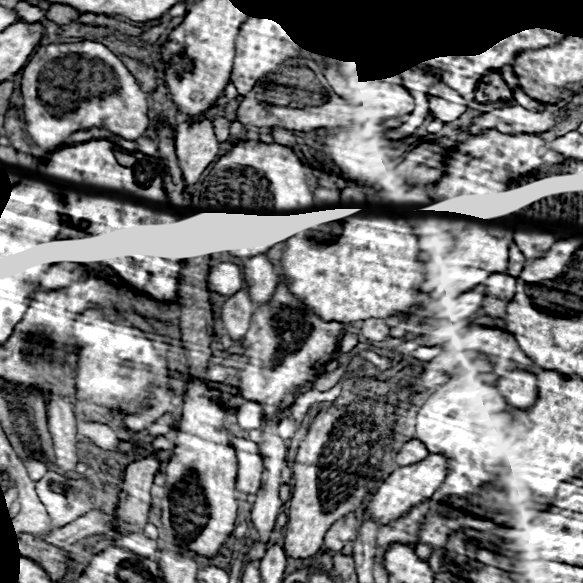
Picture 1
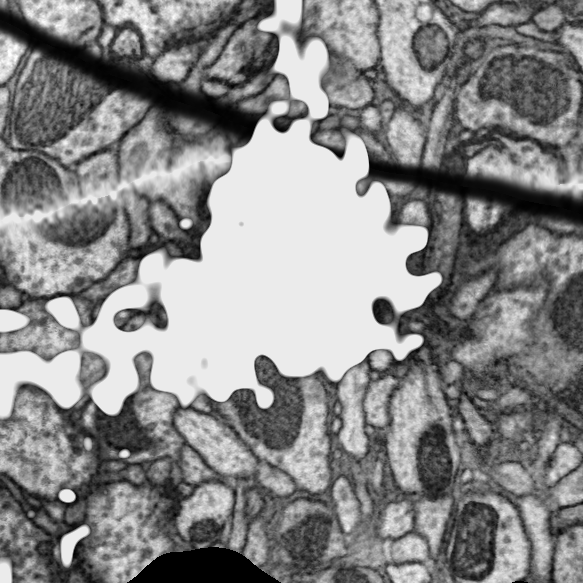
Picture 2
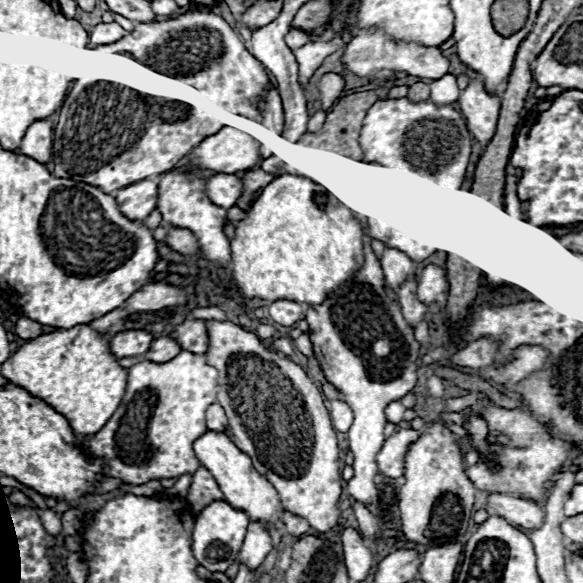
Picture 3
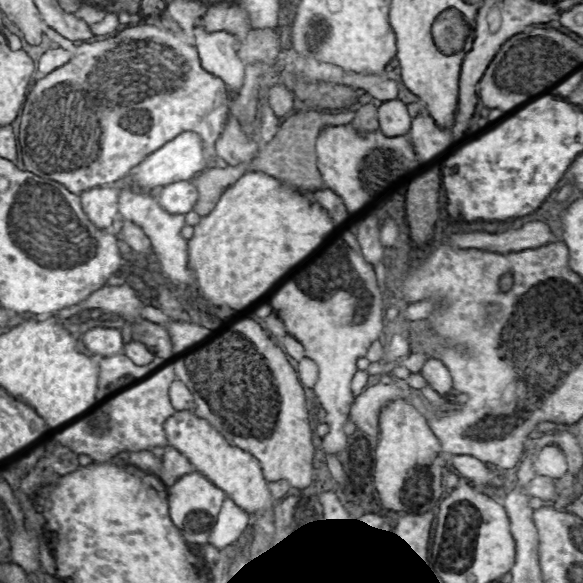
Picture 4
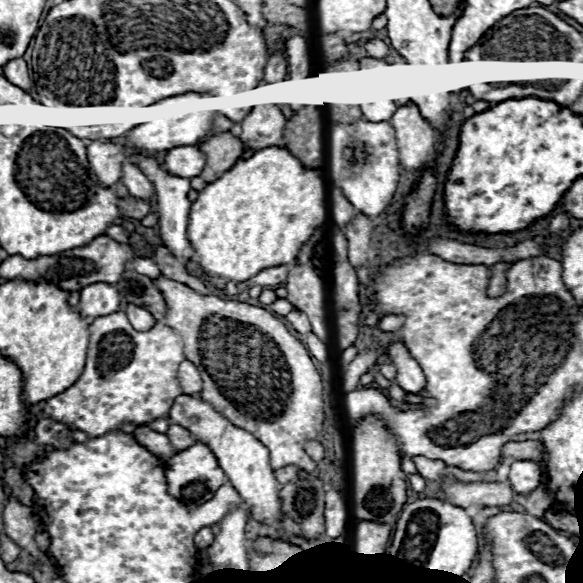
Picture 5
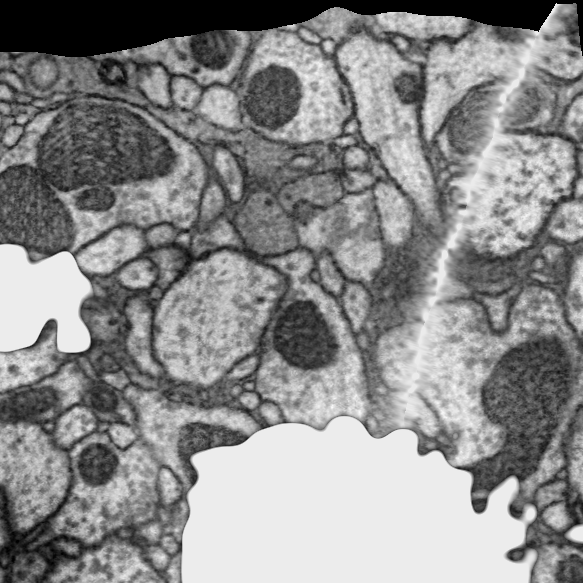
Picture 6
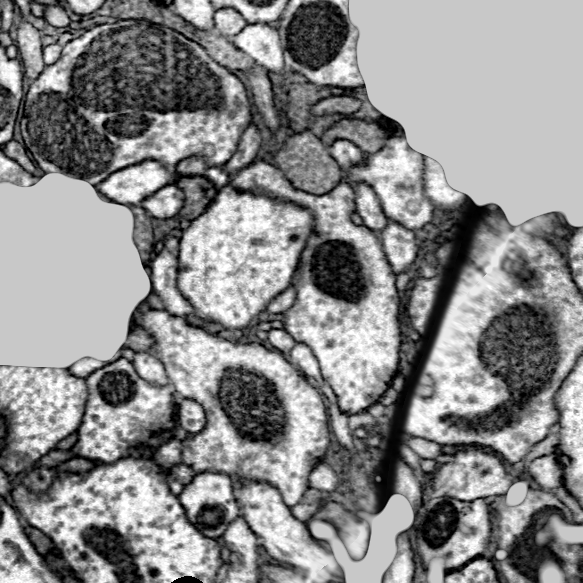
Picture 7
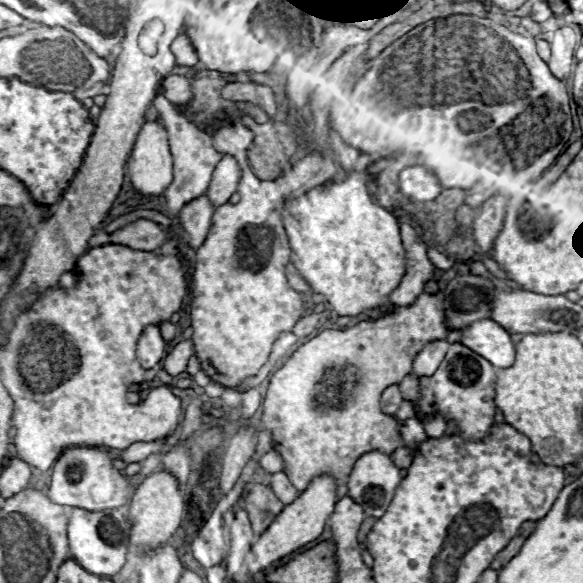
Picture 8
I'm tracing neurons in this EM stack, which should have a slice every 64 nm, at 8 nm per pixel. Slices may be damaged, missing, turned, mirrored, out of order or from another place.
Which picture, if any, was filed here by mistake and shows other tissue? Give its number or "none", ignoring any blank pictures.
none

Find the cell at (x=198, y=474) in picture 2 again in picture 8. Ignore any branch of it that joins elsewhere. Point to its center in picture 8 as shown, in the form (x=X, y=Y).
(x=402, y=458)

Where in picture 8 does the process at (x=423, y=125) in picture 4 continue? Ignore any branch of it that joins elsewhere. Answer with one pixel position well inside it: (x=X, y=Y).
(x=149, y=166)

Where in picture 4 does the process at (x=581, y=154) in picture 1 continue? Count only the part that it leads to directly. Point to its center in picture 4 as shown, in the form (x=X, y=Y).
(x=53, y=60)

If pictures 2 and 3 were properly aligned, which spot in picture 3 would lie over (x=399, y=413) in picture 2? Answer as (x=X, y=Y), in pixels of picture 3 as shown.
(x=410, y=463)

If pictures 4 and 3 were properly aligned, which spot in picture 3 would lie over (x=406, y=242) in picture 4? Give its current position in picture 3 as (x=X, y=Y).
(x=448, y=295)

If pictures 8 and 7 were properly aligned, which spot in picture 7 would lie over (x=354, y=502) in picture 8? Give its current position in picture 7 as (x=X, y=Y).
(x=230, y=518)

